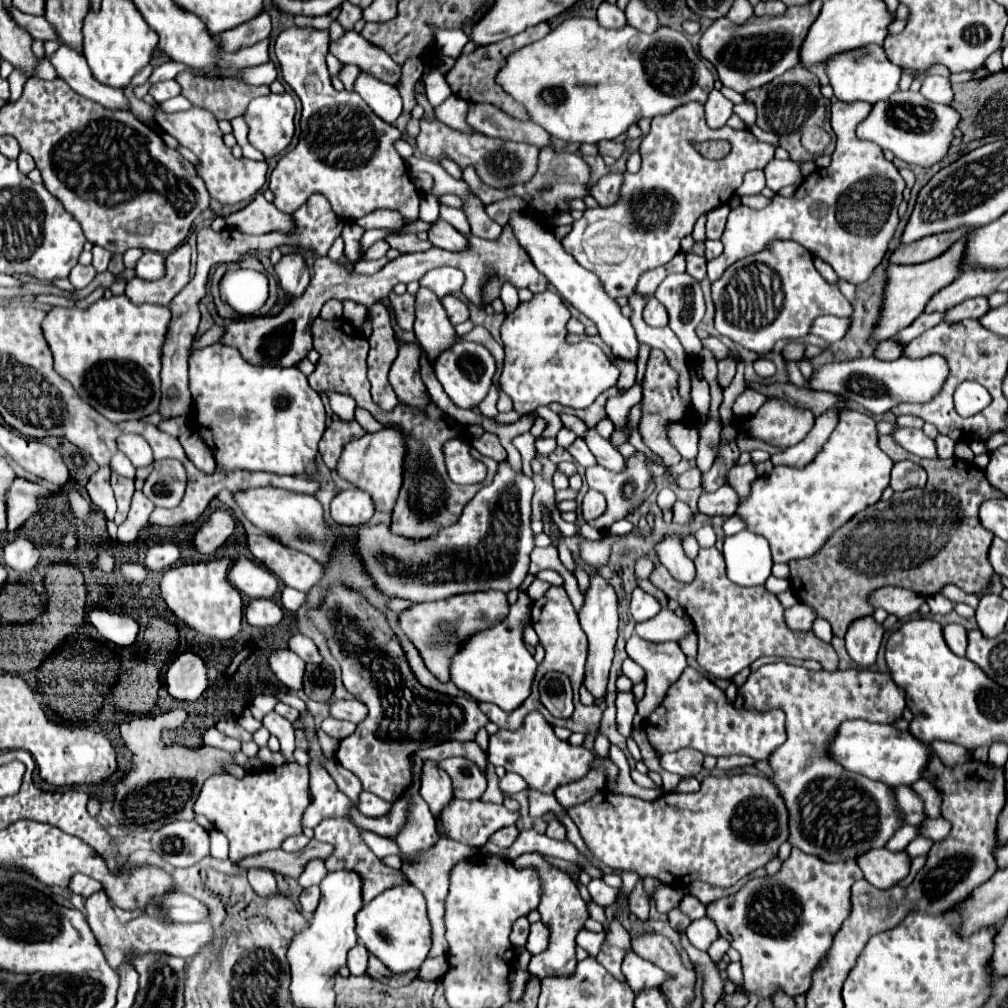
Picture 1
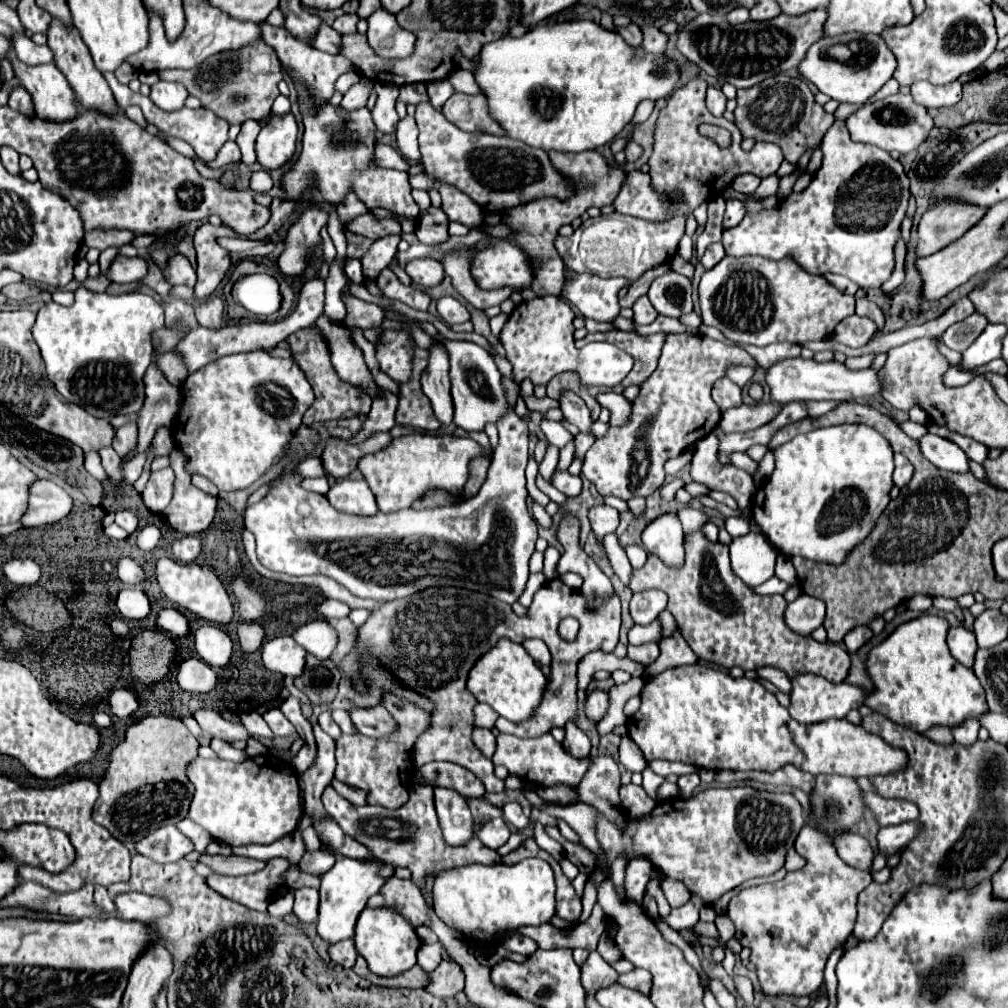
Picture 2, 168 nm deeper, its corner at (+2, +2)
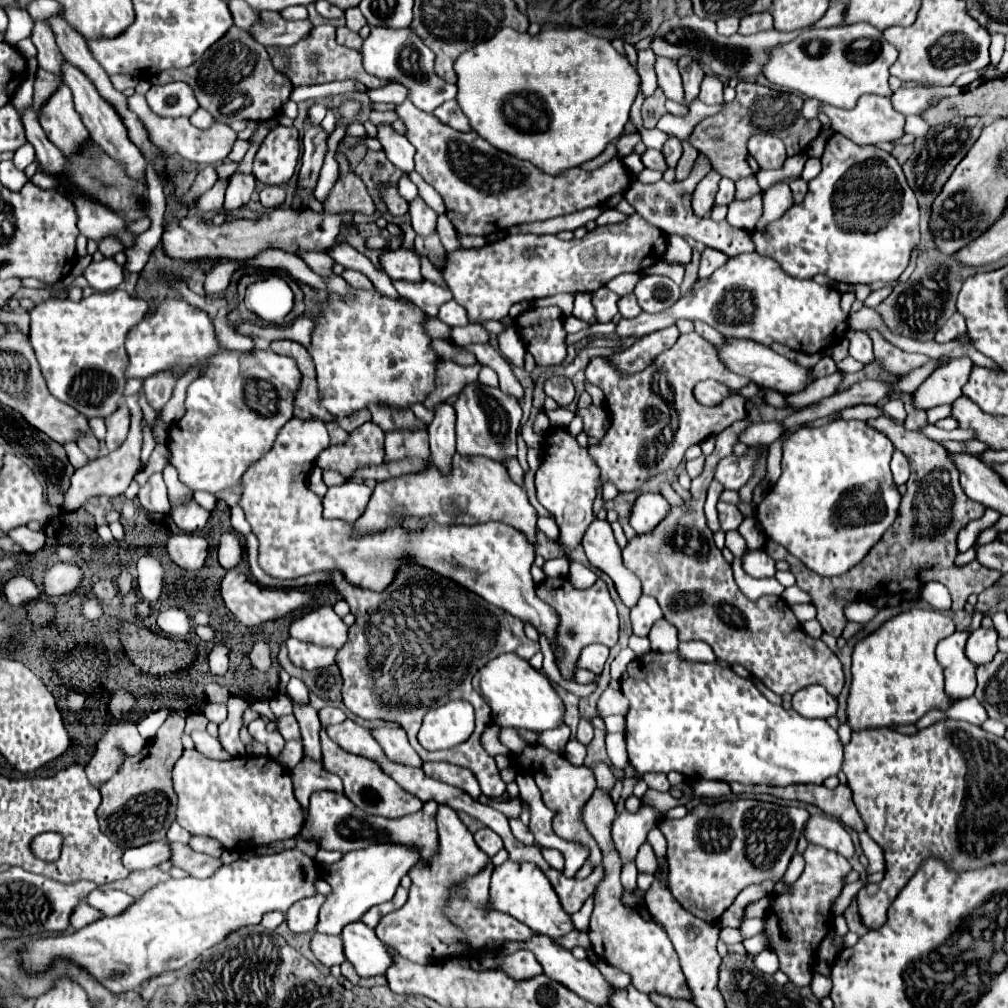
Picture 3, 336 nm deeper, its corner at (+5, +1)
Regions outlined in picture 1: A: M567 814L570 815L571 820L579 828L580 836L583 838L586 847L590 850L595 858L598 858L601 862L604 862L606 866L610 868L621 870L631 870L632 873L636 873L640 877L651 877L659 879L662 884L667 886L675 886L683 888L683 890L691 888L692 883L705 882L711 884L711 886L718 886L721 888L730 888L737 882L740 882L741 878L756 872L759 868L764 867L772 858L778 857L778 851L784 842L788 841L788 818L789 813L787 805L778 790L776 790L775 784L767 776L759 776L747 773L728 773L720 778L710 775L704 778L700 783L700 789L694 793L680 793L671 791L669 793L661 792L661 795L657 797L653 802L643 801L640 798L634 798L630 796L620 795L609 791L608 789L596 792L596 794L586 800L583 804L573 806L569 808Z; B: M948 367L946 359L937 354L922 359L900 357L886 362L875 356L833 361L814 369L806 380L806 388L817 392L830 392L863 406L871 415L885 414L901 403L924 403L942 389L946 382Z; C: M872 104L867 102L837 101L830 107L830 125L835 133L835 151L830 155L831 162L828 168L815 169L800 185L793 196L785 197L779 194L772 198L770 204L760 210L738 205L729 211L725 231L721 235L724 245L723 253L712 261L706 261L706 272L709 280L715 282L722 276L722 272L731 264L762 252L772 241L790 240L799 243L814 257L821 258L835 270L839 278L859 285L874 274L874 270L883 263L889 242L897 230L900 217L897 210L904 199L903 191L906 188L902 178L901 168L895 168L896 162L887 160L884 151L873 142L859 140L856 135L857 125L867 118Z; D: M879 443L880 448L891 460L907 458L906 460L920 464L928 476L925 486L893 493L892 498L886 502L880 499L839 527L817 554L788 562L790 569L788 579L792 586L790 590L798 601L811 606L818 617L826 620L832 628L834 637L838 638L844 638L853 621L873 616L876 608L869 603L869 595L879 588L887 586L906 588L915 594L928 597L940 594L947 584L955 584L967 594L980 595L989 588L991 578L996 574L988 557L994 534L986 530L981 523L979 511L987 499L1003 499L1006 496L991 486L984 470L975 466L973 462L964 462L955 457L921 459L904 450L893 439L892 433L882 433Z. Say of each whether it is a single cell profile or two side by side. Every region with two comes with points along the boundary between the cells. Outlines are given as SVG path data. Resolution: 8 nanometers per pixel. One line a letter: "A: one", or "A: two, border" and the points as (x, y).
A: one
B: one
C: one
D: one

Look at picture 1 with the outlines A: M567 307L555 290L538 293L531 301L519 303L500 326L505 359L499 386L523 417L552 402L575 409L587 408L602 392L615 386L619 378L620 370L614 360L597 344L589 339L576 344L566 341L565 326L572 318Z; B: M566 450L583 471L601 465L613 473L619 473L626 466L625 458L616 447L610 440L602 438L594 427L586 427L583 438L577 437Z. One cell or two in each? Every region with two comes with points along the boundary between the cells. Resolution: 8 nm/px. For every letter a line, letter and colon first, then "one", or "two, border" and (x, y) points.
A: one
B: two, border (582, 439), (590, 452), (598, 464)

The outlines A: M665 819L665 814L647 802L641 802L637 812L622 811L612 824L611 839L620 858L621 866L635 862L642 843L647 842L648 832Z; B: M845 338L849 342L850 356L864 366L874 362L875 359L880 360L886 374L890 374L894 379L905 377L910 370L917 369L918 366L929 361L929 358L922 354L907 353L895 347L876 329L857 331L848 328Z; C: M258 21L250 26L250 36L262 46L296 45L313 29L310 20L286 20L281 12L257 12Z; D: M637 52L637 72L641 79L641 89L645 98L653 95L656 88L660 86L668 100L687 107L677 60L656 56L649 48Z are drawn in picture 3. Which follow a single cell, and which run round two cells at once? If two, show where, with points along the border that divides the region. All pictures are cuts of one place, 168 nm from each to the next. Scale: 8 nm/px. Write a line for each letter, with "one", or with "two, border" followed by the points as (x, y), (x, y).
A: one
B: two, border (863, 331), (869, 336), (875, 358)
C: one
D: two, border (657, 56), (654, 61), (654, 70), (658, 86)

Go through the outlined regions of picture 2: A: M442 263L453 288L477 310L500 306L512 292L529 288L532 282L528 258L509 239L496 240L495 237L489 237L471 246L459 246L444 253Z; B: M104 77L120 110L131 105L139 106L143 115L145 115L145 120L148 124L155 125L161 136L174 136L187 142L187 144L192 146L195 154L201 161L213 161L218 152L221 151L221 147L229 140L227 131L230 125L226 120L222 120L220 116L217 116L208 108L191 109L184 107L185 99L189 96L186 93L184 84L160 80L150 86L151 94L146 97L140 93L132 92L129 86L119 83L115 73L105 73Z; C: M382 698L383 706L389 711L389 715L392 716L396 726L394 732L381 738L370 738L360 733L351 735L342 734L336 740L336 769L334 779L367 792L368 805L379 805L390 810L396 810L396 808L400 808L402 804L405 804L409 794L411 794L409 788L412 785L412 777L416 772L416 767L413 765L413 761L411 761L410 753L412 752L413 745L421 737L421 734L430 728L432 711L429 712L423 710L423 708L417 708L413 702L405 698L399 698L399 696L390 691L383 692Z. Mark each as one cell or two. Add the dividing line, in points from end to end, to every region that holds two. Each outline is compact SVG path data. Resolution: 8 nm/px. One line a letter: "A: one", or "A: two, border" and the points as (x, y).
A: two, border (497, 240), (474, 256), (471, 260), (470, 275), (485, 289), (502, 285), (520, 289)
B: two, border (148, 96), (156, 105), (165, 110), (183, 107)
C: one

